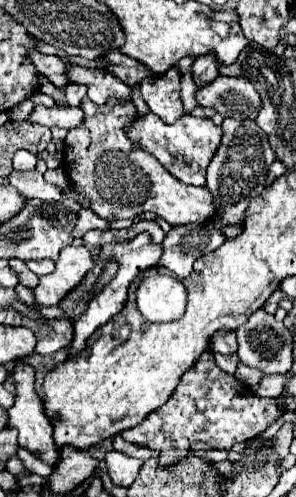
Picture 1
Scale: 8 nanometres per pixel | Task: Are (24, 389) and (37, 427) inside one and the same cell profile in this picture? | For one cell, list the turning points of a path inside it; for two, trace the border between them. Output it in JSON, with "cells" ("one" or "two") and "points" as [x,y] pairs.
{"cells":"one","points":[[27,408]]}

